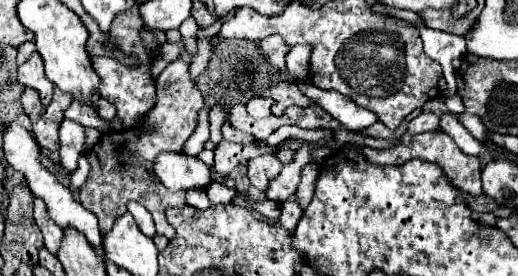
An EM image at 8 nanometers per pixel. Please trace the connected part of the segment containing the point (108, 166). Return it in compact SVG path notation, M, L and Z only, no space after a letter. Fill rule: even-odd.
M178 58L172 64L168 64L156 80L156 106L146 114L146 120L154 126L154 132L146 134L140 128L124 132L108 132L86 154L92 170L88 180L80 188L78 202L86 210L96 214L102 232L108 232L112 228L112 222L126 212L126 204L130 200L136 200L152 214L156 224L156 234L166 236L168 240L176 236L176 232L172 230L172 226L164 216L164 210L168 206L184 206L186 192L172 194L170 190L164 190L164 186L160 186L160 180L154 178L152 174L152 162L162 152L182 152L184 142L192 136L192 132L198 126L198 112L202 110L202 106L204 98L188 74L188 62Z

